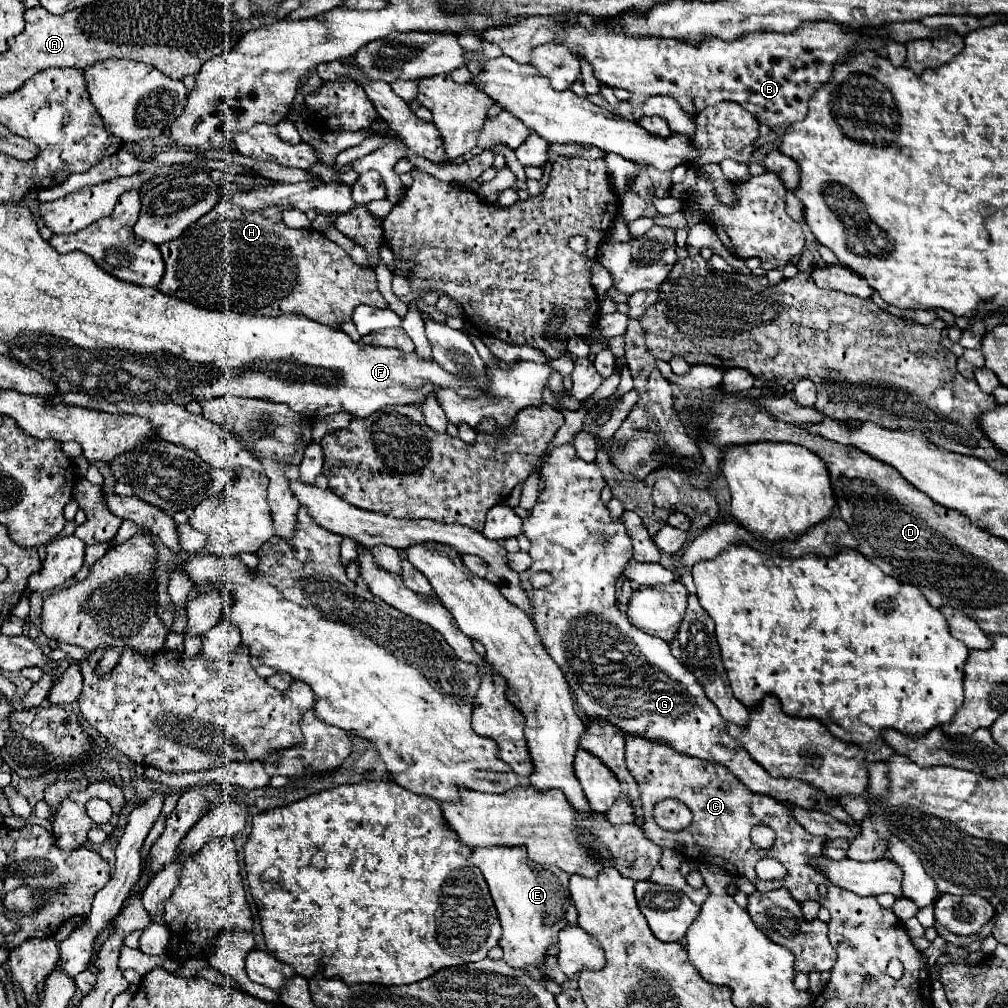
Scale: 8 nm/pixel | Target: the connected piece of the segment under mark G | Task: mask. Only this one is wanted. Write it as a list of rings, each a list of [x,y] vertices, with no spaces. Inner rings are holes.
[[[562,444],[554,448],[552,454],[548,456],[546,464],[540,470],[540,480],[544,482],[544,490],[540,492],[538,502],[532,508],[532,514],[524,518],[524,536],[532,544],[530,548],[532,566],[520,574],[520,586],[522,590],[528,592],[532,600],[534,626],[542,638],[546,652],[560,666],[572,688],[572,694],[578,704],[578,714],[590,720],[604,720],[620,728],[622,734],[646,736],[646,740],[668,744],[680,754],[722,764],[752,792],[774,796],[778,802],[798,804],[806,810],[818,808],[842,820],[844,824],[852,824],[848,812],[838,808],[838,804],[820,790],[814,790],[812,786],[800,780],[772,778],[760,764],[754,764],[754,760],[742,748],[742,744],[726,732],[726,724],[722,724],[724,720],[718,714],[718,708],[714,708],[714,704],[706,698],[694,674],[688,672],[688,668],[684,668],[682,662],[678,662],[672,656],[670,646],[662,638],[650,636],[634,628],[628,616],[618,610],[616,580],[622,576],[626,564],[632,560],[632,538],[624,522],[614,520],[606,504],[601,500],[604,474],[600,468],[596,468],[596,462],[590,464],[584,462],[576,454],[572,444]],[[534,572],[548,572],[552,576],[552,584],[542,590],[530,588],[528,578]]]

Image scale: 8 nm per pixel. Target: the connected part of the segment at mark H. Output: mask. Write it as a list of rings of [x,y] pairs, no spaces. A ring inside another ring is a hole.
[[[218,200],[218,204],[196,220],[182,236],[164,242],[160,246],[162,258],[166,262],[166,272],[158,290],[186,300],[190,304],[208,310],[234,310],[238,314],[256,316],[280,316],[280,314],[300,314],[314,322],[336,326],[338,322],[352,320],[352,312],[360,304],[374,308],[386,308],[386,300],[378,292],[376,274],[358,266],[336,242],[324,238],[316,230],[294,230],[282,222],[280,208],[264,208],[262,212],[246,212],[230,200]]]

